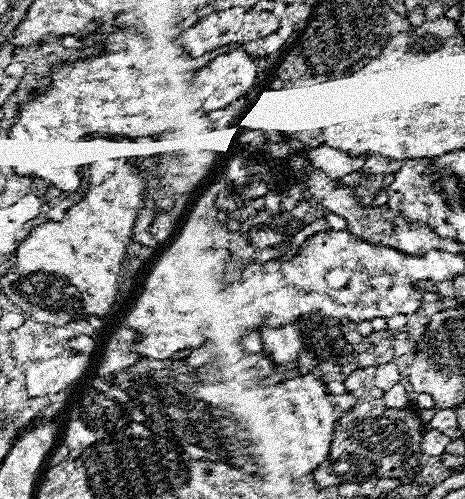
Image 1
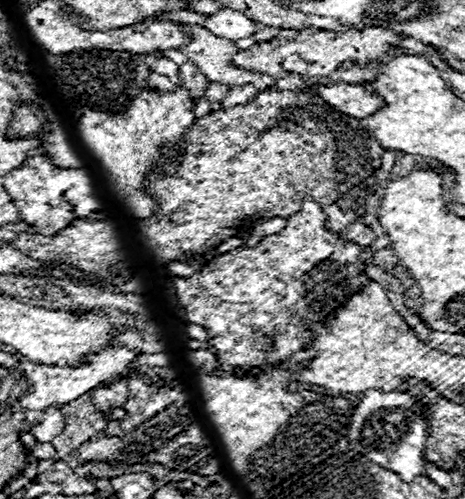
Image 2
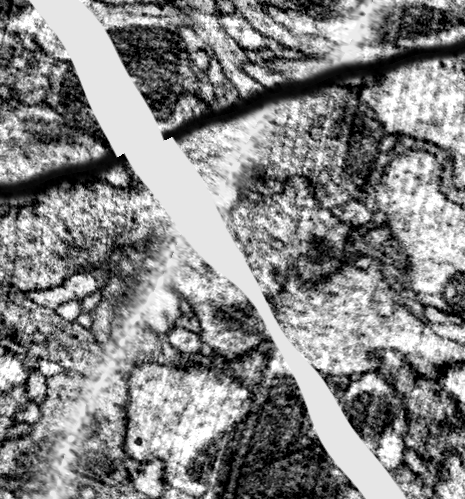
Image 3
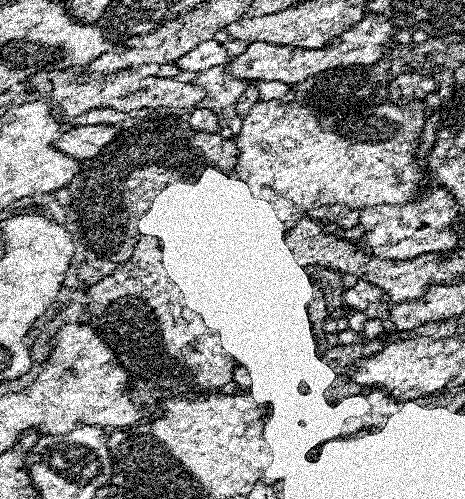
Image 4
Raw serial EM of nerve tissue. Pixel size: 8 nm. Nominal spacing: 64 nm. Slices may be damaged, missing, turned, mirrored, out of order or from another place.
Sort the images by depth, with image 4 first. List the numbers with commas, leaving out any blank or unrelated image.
4, 2, 3, 1

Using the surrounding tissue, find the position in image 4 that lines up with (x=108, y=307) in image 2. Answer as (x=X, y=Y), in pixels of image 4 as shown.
(x=402, y=350)

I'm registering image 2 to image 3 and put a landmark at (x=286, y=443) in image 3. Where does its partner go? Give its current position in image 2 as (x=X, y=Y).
(x=322, y=447)

